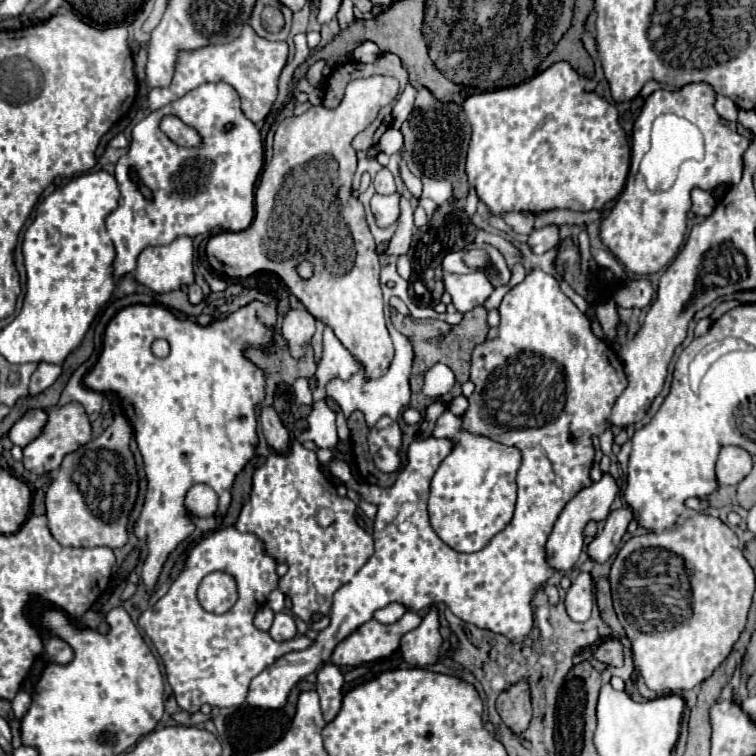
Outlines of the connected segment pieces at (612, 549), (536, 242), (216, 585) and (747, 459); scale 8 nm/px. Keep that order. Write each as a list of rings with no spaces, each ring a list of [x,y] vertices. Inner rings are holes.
[[[628,505],[612,511],[608,515],[608,519],[604,521],[602,533],[588,545],[588,555],[598,563],[608,561],[616,553],[626,529],[628,529],[628,523],[632,519],[634,519],[634,511]]]
[[[548,225],[544,229],[538,229],[538,231],[532,231],[526,245],[532,249],[532,253],[536,255],[542,255],[546,253],[548,249],[554,249],[558,243],[558,227],[554,225]]]
[[[208,573],[198,587],[198,601],[210,613],[226,613],[236,601],[234,579],[226,573]]]
[[[724,447],[716,461],[718,485],[738,485],[752,469],[752,457],[738,447]]]

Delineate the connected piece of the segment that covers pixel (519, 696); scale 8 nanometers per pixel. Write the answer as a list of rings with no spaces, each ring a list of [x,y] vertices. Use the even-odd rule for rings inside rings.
[[[516,683],[510,689],[502,691],[498,701],[496,701],[496,709],[498,709],[502,721],[514,733],[522,733],[528,727],[528,721],[532,717],[528,685],[526,683]]]

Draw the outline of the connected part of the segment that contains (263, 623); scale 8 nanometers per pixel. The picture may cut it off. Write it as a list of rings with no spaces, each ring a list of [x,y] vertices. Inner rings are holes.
[[[264,605],[264,607],[258,609],[256,619],[254,619],[254,625],[256,625],[258,629],[262,629],[262,631],[268,631],[270,625],[272,625],[272,619],[274,619],[274,611],[272,611],[268,605]]]

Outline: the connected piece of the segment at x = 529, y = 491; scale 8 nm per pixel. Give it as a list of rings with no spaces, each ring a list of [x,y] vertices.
[[[540,269],[530,271],[520,285],[512,287],[504,295],[498,313],[500,313],[498,337],[492,341],[484,341],[472,353],[470,381],[476,385],[476,389],[468,397],[470,407],[462,419],[468,431],[486,435],[498,443],[512,445],[522,451],[522,467],[516,475],[518,501],[512,521],[506,525],[506,529],[502,529],[502,533],[496,533],[490,539],[490,543],[476,553],[456,553],[436,535],[428,519],[426,501],[432,475],[452,449],[452,441],[448,439],[428,437],[422,441],[414,441],[406,451],[406,463],[396,483],[388,489],[354,481],[350,467],[344,461],[334,459],[328,465],[332,475],[338,477],[348,489],[354,489],[362,499],[366,499],[368,503],[376,503],[378,507],[374,519],[376,551],[368,559],[368,563],[352,577],[352,581],[334,593],[330,625],[318,633],[314,643],[304,651],[282,655],[278,661],[274,661],[270,667],[266,667],[260,675],[252,679],[246,699],[250,707],[260,709],[284,707],[290,689],[300,679],[304,679],[306,675],[314,673],[318,667],[328,663],[334,647],[344,637],[356,631],[362,623],[370,621],[374,611],[384,609],[386,605],[396,601],[412,611],[420,611],[434,603],[446,603],[448,609],[462,621],[482,629],[490,629],[494,633],[502,633],[514,643],[522,643],[530,633],[532,629],[530,601],[534,593],[554,575],[554,569],[546,559],[546,541],[564,505],[578,491],[592,485],[590,479],[590,467],[594,457],[592,437],[604,433],[610,427],[610,413],[614,401],[622,395],[628,381],[618,353],[604,339],[598,339],[594,335],[588,317],[582,311],[578,311],[578,307],[560,291],[560,285],[552,275]]]

